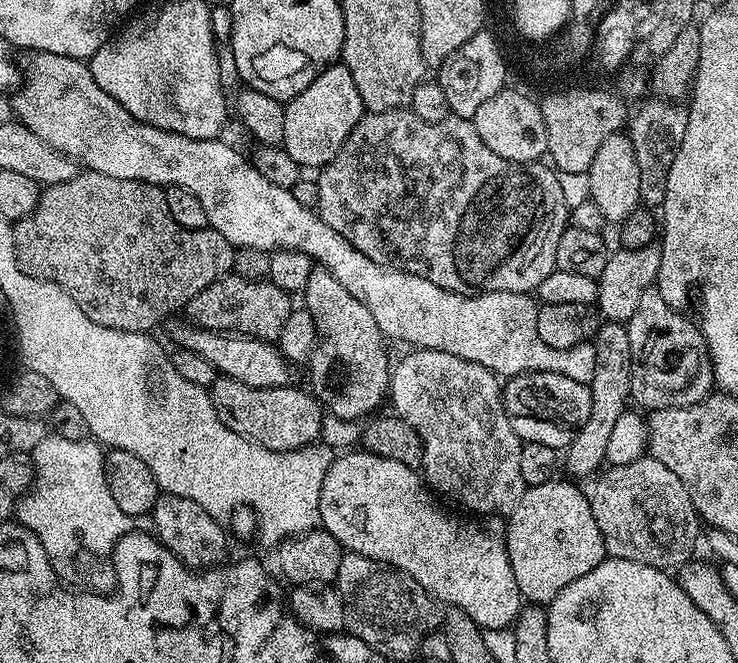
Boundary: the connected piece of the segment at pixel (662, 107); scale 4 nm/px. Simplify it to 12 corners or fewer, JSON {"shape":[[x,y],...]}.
{"shape":[[652,98],[631,113],[640,199],[663,201],[686,138],[683,103]]}

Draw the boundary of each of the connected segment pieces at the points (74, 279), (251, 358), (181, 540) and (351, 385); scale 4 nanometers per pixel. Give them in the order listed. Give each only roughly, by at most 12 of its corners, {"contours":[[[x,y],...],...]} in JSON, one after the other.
{"contours":[[[77,171],[15,221],[16,264],[151,333],[232,272],[161,185]],[[169,323],[176,348],[250,387],[286,387],[293,369],[275,343]],[[161,494],[154,532],[186,567],[225,563],[229,533],[202,506]],[[325,268],[302,304],[312,396],[339,420],[389,395],[386,337]]]}

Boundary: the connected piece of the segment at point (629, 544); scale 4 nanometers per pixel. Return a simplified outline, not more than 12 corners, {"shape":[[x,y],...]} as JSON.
{"shape":[[650,454],[590,488],[605,553],[676,570],[702,521]]}

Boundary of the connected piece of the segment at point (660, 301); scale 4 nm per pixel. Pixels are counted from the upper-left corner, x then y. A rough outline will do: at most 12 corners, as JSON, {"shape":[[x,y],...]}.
{"shape":[[655,287],[626,327],[633,405],[685,408],[713,391],[693,321]]}

